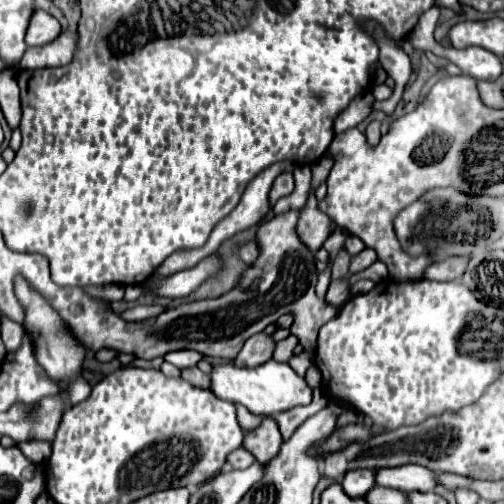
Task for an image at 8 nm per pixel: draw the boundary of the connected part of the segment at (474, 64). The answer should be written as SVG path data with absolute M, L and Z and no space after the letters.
M469 46L463 50L457 48L439 48L439 54L449 62L457 64L465 74L479 80L495 80L501 74L501 58L481 46Z

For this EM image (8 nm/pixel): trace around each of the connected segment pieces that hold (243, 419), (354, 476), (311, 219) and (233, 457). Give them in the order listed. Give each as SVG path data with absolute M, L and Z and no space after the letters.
M237 406L237 420L239 420L239 424L241 424L241 428L243 428L245 432L253 432L255 428L259 428L265 418L267 418L267 416L255 416L255 414L251 414L247 408Z
M375 470L349 472L349 476L343 478L341 486L351 498L365 498L375 488Z
M311 194L305 208L301 210L301 220L299 220L299 226L297 226L297 232L299 232L301 240L313 252L317 252L323 246L323 242L329 238L331 224L333 224L333 220L327 214L317 212L317 200Z
M237 448L237 450L233 450L231 454L229 454L229 460L227 460L233 468L237 468L237 470L243 470L243 468L249 468L253 462L255 462L255 456L249 452L249 450L245 450L245 448Z

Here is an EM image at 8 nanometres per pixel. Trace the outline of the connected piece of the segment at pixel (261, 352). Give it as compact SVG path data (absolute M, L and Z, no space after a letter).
M261 332L261 334L255 334L251 336L243 350L239 352L239 356L235 358L235 364L241 364L241 366L259 366L259 364L265 364L267 360L273 358L273 352L275 352L275 340L273 336Z

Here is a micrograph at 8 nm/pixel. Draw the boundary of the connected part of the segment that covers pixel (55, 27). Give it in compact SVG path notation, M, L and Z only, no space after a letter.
M37 10L33 14L33 20L29 22L27 28L27 46L45 46L49 42L53 42L55 38L59 38L61 34L61 24L57 18L53 18L51 14L47 14L45 10Z

